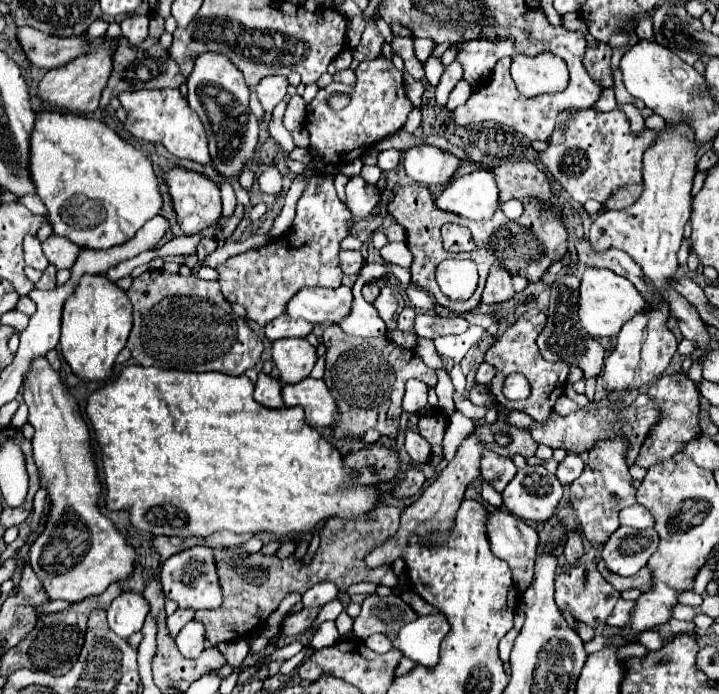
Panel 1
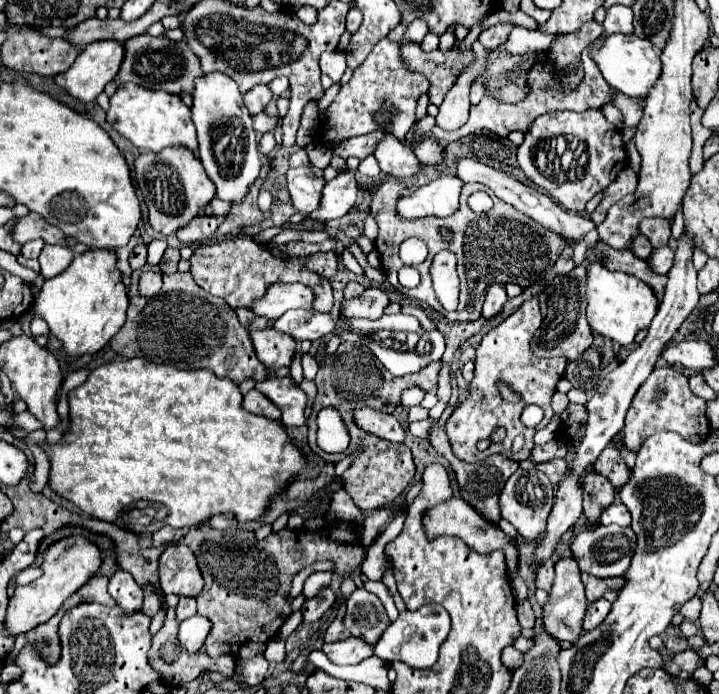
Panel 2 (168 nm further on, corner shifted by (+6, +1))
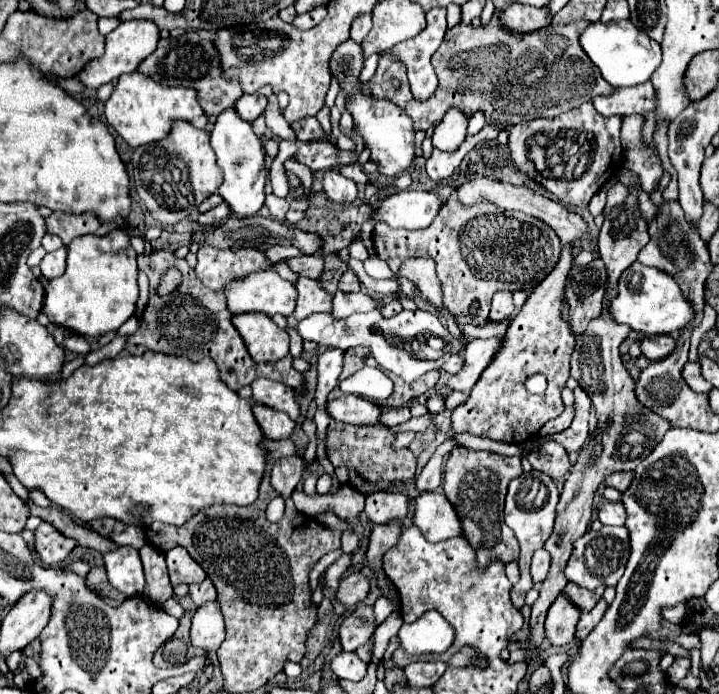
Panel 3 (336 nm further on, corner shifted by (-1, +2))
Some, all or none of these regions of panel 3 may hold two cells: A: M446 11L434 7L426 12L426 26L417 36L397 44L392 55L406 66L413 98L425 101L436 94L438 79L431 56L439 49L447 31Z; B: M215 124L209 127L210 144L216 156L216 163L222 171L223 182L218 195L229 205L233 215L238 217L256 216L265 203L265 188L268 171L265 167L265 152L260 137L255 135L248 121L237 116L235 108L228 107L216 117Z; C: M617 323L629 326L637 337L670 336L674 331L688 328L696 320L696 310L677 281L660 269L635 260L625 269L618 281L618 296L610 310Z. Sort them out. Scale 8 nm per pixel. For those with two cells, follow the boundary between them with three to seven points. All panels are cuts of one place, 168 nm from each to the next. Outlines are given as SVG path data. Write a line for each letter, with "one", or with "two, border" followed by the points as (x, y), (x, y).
A: one
B: one
C: one

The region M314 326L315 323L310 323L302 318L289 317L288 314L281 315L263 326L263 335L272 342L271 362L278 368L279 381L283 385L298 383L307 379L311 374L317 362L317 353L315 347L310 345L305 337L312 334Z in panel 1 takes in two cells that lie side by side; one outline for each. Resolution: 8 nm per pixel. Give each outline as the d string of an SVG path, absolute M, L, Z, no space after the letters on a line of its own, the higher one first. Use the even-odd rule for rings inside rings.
M285 314L263 326L263 335L271 342L284 338L305 338L312 334L314 326L315 323L310 323L306 319L292 318Z
M284 338L272 342L271 362L278 368L283 385L307 379L317 362L313 345L305 338Z

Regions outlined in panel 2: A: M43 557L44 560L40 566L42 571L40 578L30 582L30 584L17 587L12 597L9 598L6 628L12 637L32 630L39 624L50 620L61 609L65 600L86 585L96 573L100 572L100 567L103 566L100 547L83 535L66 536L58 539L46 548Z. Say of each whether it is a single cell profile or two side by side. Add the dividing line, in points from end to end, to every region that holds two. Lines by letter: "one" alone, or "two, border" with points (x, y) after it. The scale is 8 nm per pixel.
A: one

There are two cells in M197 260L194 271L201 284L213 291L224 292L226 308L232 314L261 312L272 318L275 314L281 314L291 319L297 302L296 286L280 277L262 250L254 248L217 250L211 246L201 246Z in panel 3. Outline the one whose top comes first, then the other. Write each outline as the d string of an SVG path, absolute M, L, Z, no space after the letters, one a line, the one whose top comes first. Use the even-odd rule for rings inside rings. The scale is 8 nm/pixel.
M201 246L197 253L197 277L201 284L213 291L224 292L233 280L258 270L270 269L271 265L262 250L254 248L215 249Z
M273 267L254 271L245 277L233 280L224 289L226 308L232 314L261 312L272 318L275 314L281 314L291 319L296 307L297 294L296 286L280 277Z

